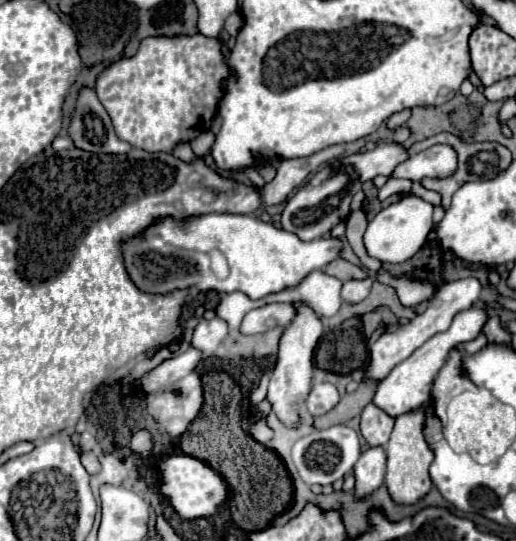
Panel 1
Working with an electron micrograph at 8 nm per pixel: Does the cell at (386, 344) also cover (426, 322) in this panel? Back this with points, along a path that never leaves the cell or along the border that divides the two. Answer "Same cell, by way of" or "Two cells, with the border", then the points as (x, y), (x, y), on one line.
Same cell, by way of (405, 334)

